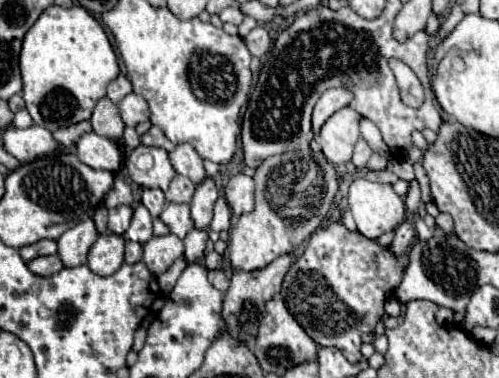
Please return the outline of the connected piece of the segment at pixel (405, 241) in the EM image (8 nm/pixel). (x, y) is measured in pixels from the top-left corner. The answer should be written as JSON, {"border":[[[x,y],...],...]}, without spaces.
{"border":[[[404,220],[404,222],[396,228],[396,236],[394,236],[394,242],[392,242],[392,250],[394,250],[396,254],[402,254],[402,252],[408,248],[408,244],[412,242],[414,236],[416,236],[414,226],[412,226],[408,220]]]}

